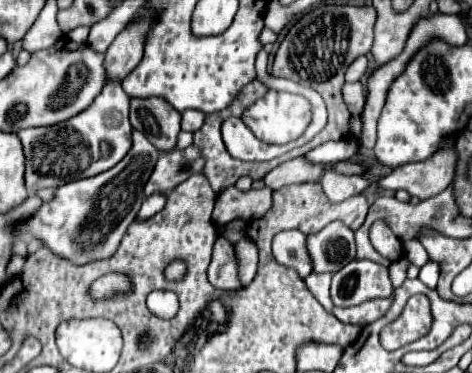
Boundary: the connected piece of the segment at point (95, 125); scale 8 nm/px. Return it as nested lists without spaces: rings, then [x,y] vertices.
[[[106,81],[102,93],[92,101],[88,109],[76,117],[62,121],[60,125],[22,129],[18,139],[22,141],[26,155],[26,187],[36,193],[44,187],[60,187],[68,181],[84,179],[108,171],[130,149],[130,121],[128,121],[130,97],[122,89],[122,81]]]

